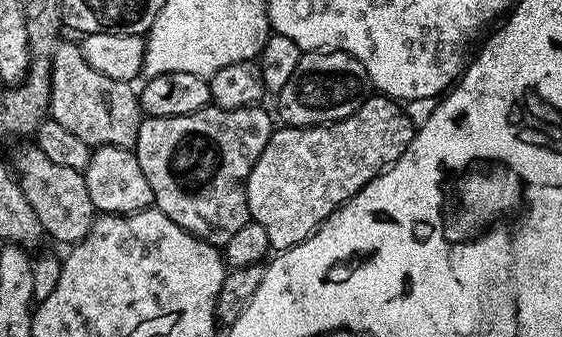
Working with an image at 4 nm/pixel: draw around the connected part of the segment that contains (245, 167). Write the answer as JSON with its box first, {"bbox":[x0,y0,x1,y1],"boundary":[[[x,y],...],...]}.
{"bbox":[132,104,276,247],"boundary":[[[211,104],[188,116],[143,117],[138,129],[138,141],[132,149],[140,160],[140,168],[144,168],[144,176],[148,176],[148,184],[152,184],[154,206],[162,210],[168,220],[213,246],[225,247],[232,235],[251,221],[246,181],[276,129],[275,123],[270,123],[269,112],[262,109],[261,105],[256,105],[225,110]]]}

